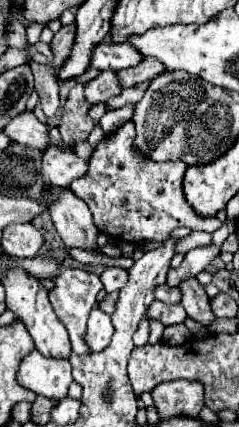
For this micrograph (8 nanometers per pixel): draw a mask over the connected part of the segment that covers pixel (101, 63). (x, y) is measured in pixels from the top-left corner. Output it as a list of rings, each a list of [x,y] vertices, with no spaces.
[[[101,41],[91,51],[91,63],[89,63],[89,67],[99,69],[99,71],[103,71],[103,69],[119,71],[119,69],[125,69],[125,67],[137,65],[141,59],[143,59],[141,53],[133,51],[133,47],[129,47],[129,43],[115,45],[115,43]]]

